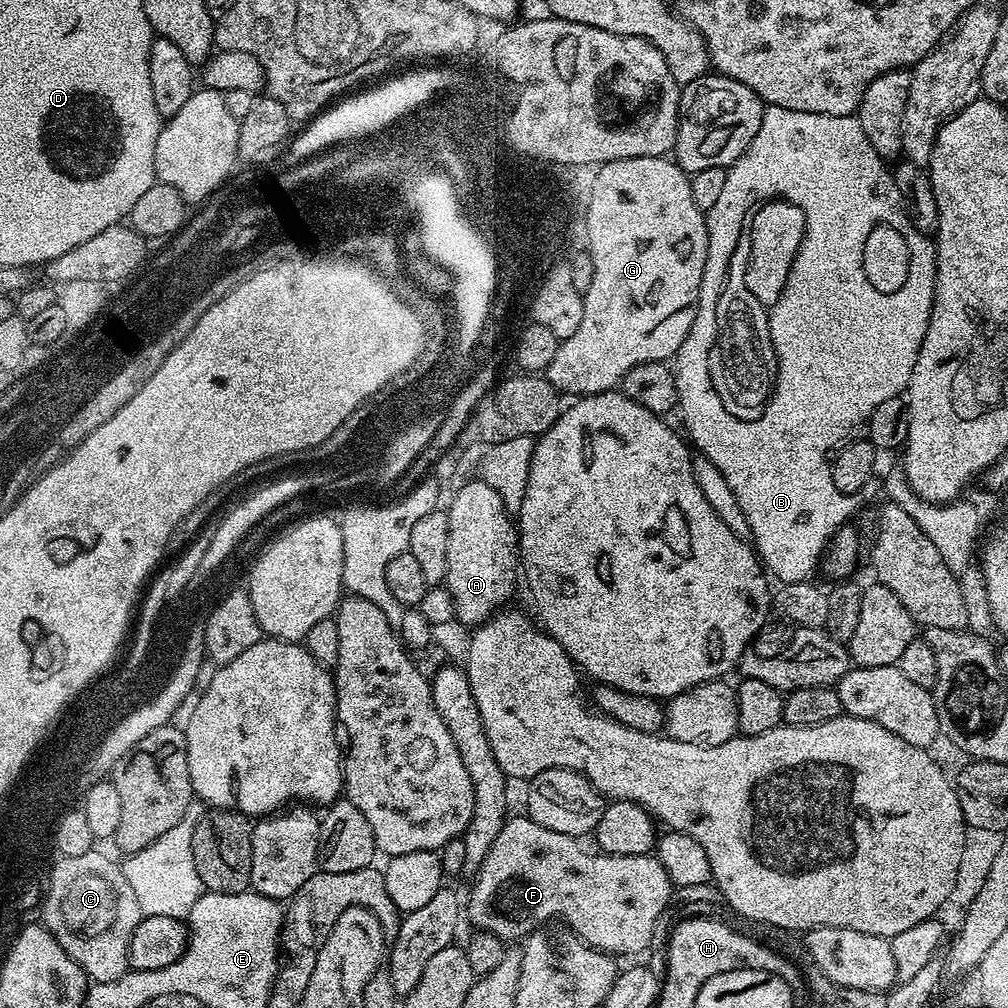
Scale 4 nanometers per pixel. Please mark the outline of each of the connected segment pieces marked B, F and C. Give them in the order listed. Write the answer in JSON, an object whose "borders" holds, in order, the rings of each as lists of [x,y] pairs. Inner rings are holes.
{"borders":[[[[771,106],[765,107],[762,114],[762,124],[758,126],[758,132],[754,134],[754,138],[750,142],[750,146],[737,158],[733,164],[725,171],[724,181],[718,190],[718,198],[714,198],[714,206],[710,206],[710,210],[706,214],[708,221],[708,245],[706,246],[706,266],[702,270],[702,282],[700,283],[700,297],[696,303],[696,313],[694,314],[694,322],[690,326],[690,332],[686,334],[686,338],[682,342],[682,346],[676,351],[674,357],[674,371],[676,374],[676,394],[678,397],[678,412],[684,415],[684,426],[687,437],[694,445],[695,451],[704,455],[722,472],[722,477],[734,492],[735,498],[738,498],[738,503],[742,506],[742,511],[746,514],[746,521],[750,524],[752,531],[751,543],[754,545],[754,551],[763,567],[767,569],[773,577],[777,576],[777,581],[789,584],[790,582],[798,582],[799,580],[809,579],[813,574],[812,571],[817,571],[818,565],[821,563],[824,549],[828,546],[828,541],[831,540],[832,535],[838,529],[843,527],[851,518],[852,511],[856,508],[858,502],[856,496],[847,496],[838,490],[838,486],[834,486],[834,478],[832,477],[832,466],[829,460],[830,453],[841,442],[847,441],[853,435],[852,432],[856,427],[863,425],[870,418],[870,414],[874,414],[874,410],[881,402],[886,402],[886,398],[894,398],[895,396],[904,396],[908,391],[908,383],[910,382],[910,374],[914,374],[914,362],[918,362],[918,350],[922,346],[922,338],[926,338],[926,326],[930,322],[930,314],[932,313],[932,303],[934,302],[934,286],[936,285],[936,246],[931,239],[928,240],[919,232],[918,229],[912,225],[913,217],[910,215],[909,209],[906,207],[904,195],[898,190],[896,185],[895,175],[886,169],[885,161],[880,159],[880,155],[874,150],[874,146],[870,146],[870,142],[866,138],[866,134],[862,134],[862,126],[859,119],[855,115],[851,116],[827,116],[826,114],[810,114],[802,110],[786,110],[785,108],[773,108]],[[772,192],[784,192],[784,196],[792,196],[792,200],[796,200],[796,204],[800,204],[800,208],[804,208],[804,212],[808,212],[808,244],[804,244],[804,252],[799,252],[798,255],[791,257],[790,264],[792,269],[787,269],[786,279],[783,281],[784,300],[776,300],[780,304],[780,308],[776,308],[776,316],[772,316],[772,336],[776,336],[776,348],[780,348],[780,392],[776,392],[776,400],[772,400],[772,412],[768,412],[768,416],[764,416],[764,420],[760,420],[760,424],[740,424],[740,420],[732,420],[732,416],[728,416],[728,412],[724,412],[724,408],[720,408],[720,400],[716,400],[716,392],[712,392],[712,388],[708,388],[708,344],[712,344],[712,304],[716,304],[716,292],[720,292],[720,272],[724,272],[724,264],[728,264],[728,252],[732,252],[732,244],[736,244],[736,228],[740,228],[740,216],[744,216],[744,208],[748,208],[748,204],[752,204],[752,200],[756,200],[756,196],[772,196]],[[876,220],[888,220],[888,224],[896,224],[896,228],[900,228],[900,232],[904,232],[904,236],[908,236],[908,248],[912,248],[912,276],[908,276],[908,284],[904,284],[904,288],[900,288],[900,292],[896,292],[896,296],[876,296],[876,292],[872,292],[872,288],[868,288],[868,284],[864,284],[864,276],[860,276],[860,244],[864,244],[864,236],[868,236],[868,228],[872,228],[872,224],[876,224]]],[[[527,814],[515,816],[505,820],[502,830],[498,830],[498,838],[494,838],[479,869],[480,881],[473,886],[472,897],[466,900],[467,919],[469,916],[479,931],[493,932],[505,942],[520,942],[516,940],[558,916],[581,940],[609,954],[636,952],[651,938],[674,891],[668,872],[655,855],[610,856],[587,852],[577,837],[547,829]]],[[[99,850],[77,856],[60,856],[51,865],[50,875],[46,880],[43,908],[43,927],[51,932],[52,937],[62,946],[62,950],[66,950],[66,954],[70,954],[74,962],[78,962],[78,966],[89,981],[97,984],[114,982],[129,971],[130,938],[134,938],[134,930],[140,925],[142,913],[138,906],[138,898],[134,898],[134,890],[130,882],[126,882],[126,874],[119,863],[115,864],[110,857],[103,856]]]]}

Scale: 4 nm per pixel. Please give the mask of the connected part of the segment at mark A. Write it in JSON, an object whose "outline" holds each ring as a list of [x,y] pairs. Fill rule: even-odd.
{"outline":[[[474,479],[466,486],[455,489],[454,495],[456,497],[453,498],[452,505],[447,505],[446,508],[450,526],[450,538],[446,542],[446,566],[448,567],[446,587],[456,607],[455,619],[461,620],[464,624],[479,626],[484,621],[492,619],[507,605],[504,603],[511,598],[512,591],[516,588],[520,554],[518,528],[502,498],[498,498],[498,490],[491,488],[486,481]]]}

